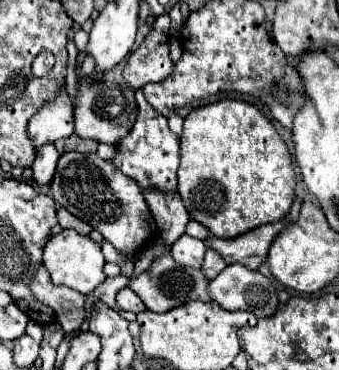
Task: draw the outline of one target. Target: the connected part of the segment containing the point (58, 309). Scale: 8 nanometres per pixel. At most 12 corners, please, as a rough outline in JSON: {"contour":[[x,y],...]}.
{"contour":[[44,267],[32,293],[54,309],[64,333],[82,325],[86,297],[54,285]]}

